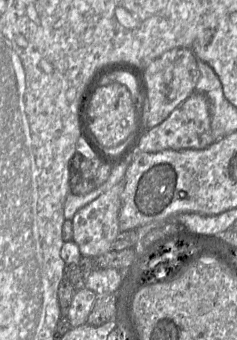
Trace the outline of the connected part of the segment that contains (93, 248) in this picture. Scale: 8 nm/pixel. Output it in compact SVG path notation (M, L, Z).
M124 180L80 208L72 219L73 241L83 257L98 257L112 248L120 233L119 214Z

